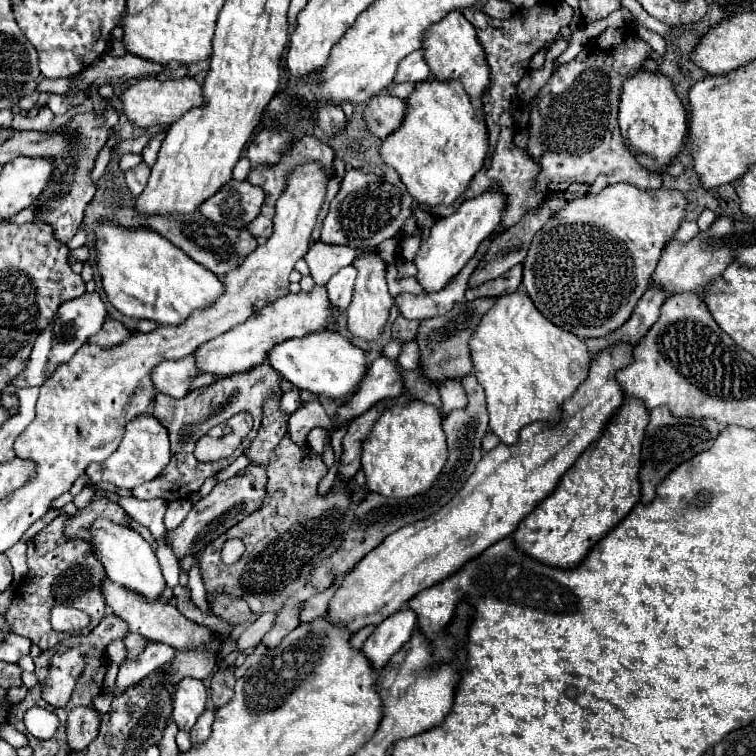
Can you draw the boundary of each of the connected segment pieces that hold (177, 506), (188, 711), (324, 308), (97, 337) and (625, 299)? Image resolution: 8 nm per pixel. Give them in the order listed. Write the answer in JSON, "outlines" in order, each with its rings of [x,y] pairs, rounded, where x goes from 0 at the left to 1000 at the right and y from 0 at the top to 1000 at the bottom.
{"outlines":[[[[237,660],[237,663],[231,663],[231,665],[224,665],[224,671],[221,671],[221,676],[218,676],[218,687],[216,687],[218,697],[221,697],[221,700],[234,697],[234,694],[247,684],[247,676],[250,676],[250,673],[253,673],[253,663],[250,663],[250,660]]],[[[255,898],[239,901],[229,922],[229,943],[226,943],[229,956],[237,964],[253,967],[261,948],[271,940],[271,930],[274,930],[274,914],[269,901],[255,901]]],[[[417,377],[414,385],[409,385],[409,388],[401,388],[401,385],[390,388],[390,390],[382,388],[372,396],[366,396],[364,401],[356,401],[348,409],[337,411],[324,427],[311,430],[303,438],[298,438],[295,443],[263,456],[255,464],[261,491],[276,493],[284,499],[306,499],[311,493],[329,491],[351,478],[351,472],[353,472],[356,462],[361,462],[361,456],[388,448],[388,446],[398,446],[403,440],[430,438],[435,433],[438,422],[440,422],[440,411],[435,409],[435,396],[433,396],[427,377]]],[[[142,422],[139,425],[139,430],[134,433],[134,438],[131,440],[126,440],[126,443],[120,443],[115,451],[118,454],[126,454],[126,456],[134,456],[134,459],[149,459],[149,456],[157,456],[165,446],[171,446],[173,440],[157,427],[157,425],[152,425],[152,422]]],[[[811,242],[811,245],[803,245],[800,250],[795,250],[792,255],[776,255],[771,261],[763,261],[758,266],[750,266],[745,276],[739,276],[713,306],[710,311],[705,313],[702,319],[702,327],[700,327],[700,335],[692,345],[692,377],[697,382],[697,390],[702,393],[702,398],[708,401],[708,406],[734,430],[739,430],[742,435],[763,443],[766,448],[779,448],[779,446],[800,446],[806,440],[811,440],[813,435],[819,435],[829,422],[832,417],[837,414],[843,398],[848,396],[848,390],[856,385],[858,374],[861,374],[861,361],[866,358],[869,353],[869,340],[874,337],[880,321],[890,313],[890,308],[898,303],[903,287],[906,287],[906,261],[901,258],[901,253],[880,253],[880,250],[869,250],[869,253],[851,253],[851,250],[843,250],[837,245],[829,245],[829,242]]]]}

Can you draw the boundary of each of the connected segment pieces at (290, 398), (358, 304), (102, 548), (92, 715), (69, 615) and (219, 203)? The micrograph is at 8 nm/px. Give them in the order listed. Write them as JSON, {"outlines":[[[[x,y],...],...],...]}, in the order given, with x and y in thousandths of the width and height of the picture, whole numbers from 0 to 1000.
{"outlines":[[[[396,515],[382,517],[382,520],[377,520],[377,522],[372,525],[372,530],[374,530],[374,541],[377,541],[380,546],[385,546],[385,544],[390,544],[390,541],[398,536],[398,517],[396,517]]],[[[501,335],[472,337],[467,345],[467,353],[472,356],[472,369],[470,369],[470,382],[467,382],[467,398],[459,409],[462,438],[480,448],[499,448],[512,427],[512,417],[520,403],[520,390],[515,388],[512,369],[509,369],[509,361],[512,361],[509,345],[504,343]]],[[[131,684],[118,697],[118,705],[120,705],[118,718],[123,721],[123,734],[136,745],[136,753],[147,769],[165,774],[165,776],[187,784],[189,790],[197,790],[197,795],[213,790],[213,784],[218,779],[218,766],[213,761],[210,742],[208,742],[200,721],[181,702],[155,694],[139,684]]],[[[99,935],[89,948],[89,985],[94,993],[112,993],[128,975],[131,943],[126,938]]],[[[78,798],[67,808],[67,827],[81,837],[102,837],[118,827],[118,813],[89,799]]],[[[303,239],[290,250],[290,258],[276,261],[266,269],[263,279],[284,292],[303,300],[324,303],[345,279],[351,255],[327,239]]]]}

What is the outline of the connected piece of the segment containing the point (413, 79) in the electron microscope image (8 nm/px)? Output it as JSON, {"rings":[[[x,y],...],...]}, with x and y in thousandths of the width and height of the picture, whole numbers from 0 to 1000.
{"rings":[[[557,65],[541,70],[528,86],[525,86],[525,97],[520,102],[520,110],[554,110],[567,104],[567,89],[562,86],[560,75],[557,75]]]}

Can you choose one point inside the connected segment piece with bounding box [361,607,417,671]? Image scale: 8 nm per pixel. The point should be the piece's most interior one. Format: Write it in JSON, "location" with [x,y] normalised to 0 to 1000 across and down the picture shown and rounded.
{"location":[512,844]}

